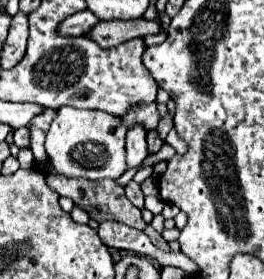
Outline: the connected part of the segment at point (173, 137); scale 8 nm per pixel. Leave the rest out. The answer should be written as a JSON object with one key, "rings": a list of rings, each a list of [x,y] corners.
{"rings":[[[174,128],[168,132],[166,142],[168,142],[168,144],[170,144],[178,154],[184,154],[184,152],[186,152],[186,142],[176,134],[176,130],[174,130]]]}

